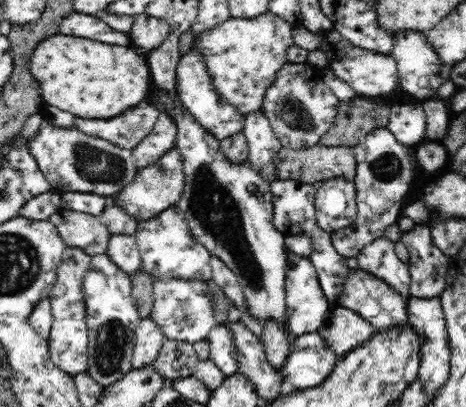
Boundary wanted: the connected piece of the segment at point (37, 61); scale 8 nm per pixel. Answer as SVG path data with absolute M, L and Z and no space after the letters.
M52 35L38 42L32 58L30 58L30 73L38 80L42 92L42 100L48 104L72 112L80 118L114 118L116 114L122 114L136 104L140 104L150 94L150 68L139 50L132 50L128 45L106 44L89 38L60 35Z

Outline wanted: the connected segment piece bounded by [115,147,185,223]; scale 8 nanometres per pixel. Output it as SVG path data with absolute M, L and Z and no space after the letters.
M176 147L172 148L162 158L158 158L158 162L136 172L134 180L115 195L116 205L124 208L137 223L144 223L180 201L180 196L184 192L184 178L182 153Z

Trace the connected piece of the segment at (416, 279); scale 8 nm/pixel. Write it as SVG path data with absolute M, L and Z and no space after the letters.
M416 224L412 230L402 233L400 242L410 254L409 294L422 298L438 298L448 286L449 257L433 244L428 226Z

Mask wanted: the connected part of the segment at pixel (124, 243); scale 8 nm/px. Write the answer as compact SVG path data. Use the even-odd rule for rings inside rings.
M112 235L105 254L129 275L143 269L142 257L134 235Z

